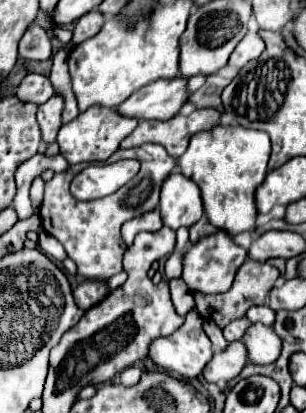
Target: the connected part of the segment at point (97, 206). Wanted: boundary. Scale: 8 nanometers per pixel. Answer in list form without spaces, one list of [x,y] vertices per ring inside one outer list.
[[[141,144],[137,148],[129,150],[117,150],[113,156],[107,158],[107,162],[117,162],[123,158],[135,158],[141,162],[141,170],[135,178],[129,180],[123,188],[119,188],[115,194],[105,196],[101,200],[91,200],[91,202],[77,202],[73,200],[69,192],[69,182],[83,170],[87,168],[85,164],[75,164],[69,166],[65,172],[55,174],[49,182],[45,182],[45,198],[39,210],[41,226],[47,234],[55,236],[67,256],[77,264],[77,274],[87,278],[87,280],[109,280],[113,274],[121,272],[121,258],[127,250],[123,238],[121,238],[121,226],[135,218],[139,210],[153,210],[159,204],[159,192],[165,176],[169,176],[175,168],[175,158],[171,158],[163,146],[159,144]]]

